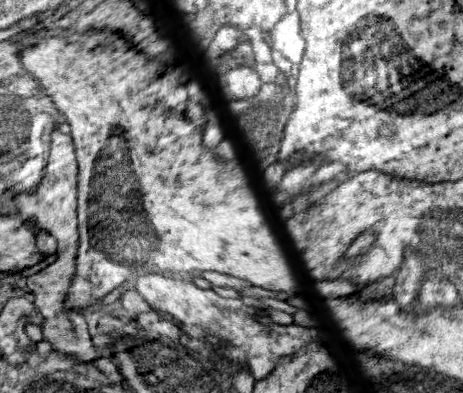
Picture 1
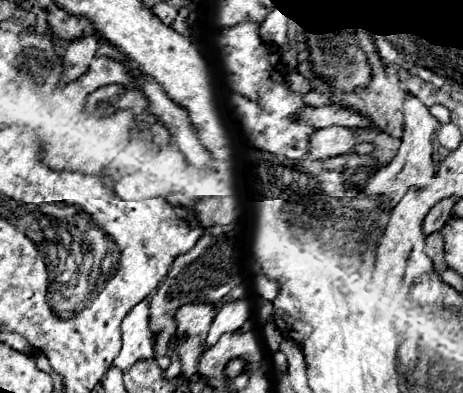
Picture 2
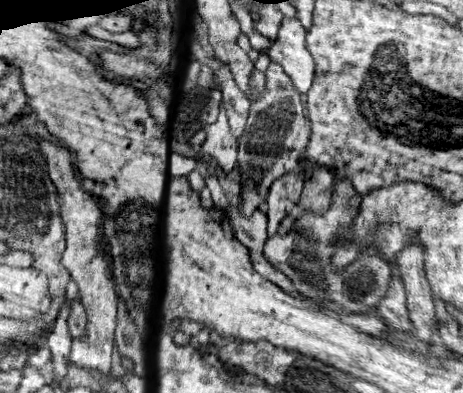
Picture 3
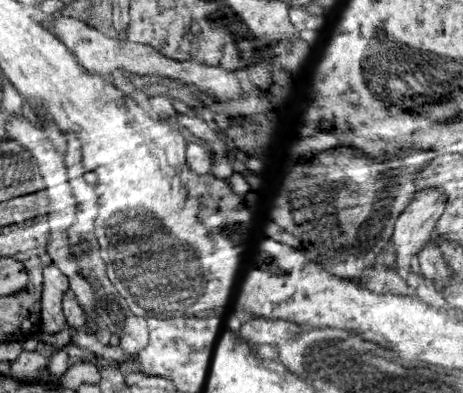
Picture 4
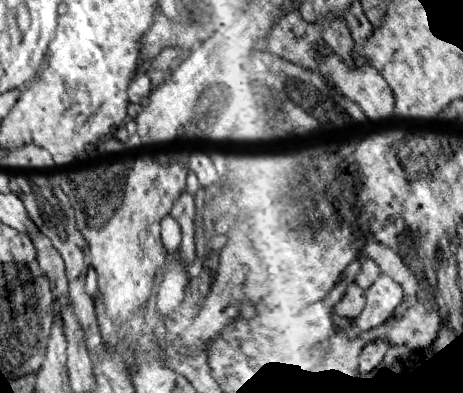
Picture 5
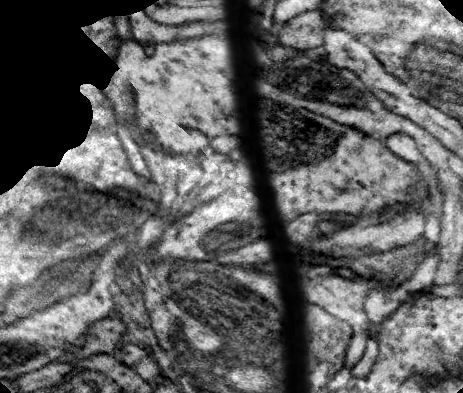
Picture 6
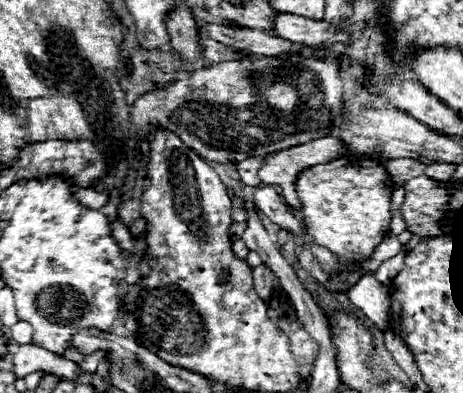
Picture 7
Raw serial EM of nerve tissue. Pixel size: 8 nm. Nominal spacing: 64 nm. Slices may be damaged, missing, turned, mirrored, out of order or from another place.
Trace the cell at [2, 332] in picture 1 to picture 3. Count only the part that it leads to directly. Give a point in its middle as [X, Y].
[60, 342]

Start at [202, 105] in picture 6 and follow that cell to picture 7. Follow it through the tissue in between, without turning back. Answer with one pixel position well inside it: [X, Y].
[59, 269]

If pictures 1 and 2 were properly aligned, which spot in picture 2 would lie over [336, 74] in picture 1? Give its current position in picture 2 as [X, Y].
[120, 279]

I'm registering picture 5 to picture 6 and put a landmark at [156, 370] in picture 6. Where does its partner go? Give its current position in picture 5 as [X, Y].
[352, 80]

